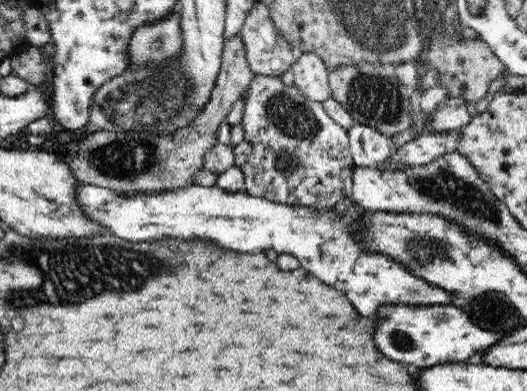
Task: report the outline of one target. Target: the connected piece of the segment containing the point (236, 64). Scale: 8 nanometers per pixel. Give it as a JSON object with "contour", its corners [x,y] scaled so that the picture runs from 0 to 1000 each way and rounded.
{"contour":[[[457,90],[425,100],[417,184],[400,230],[395,261],[374,304],[332,340],[247,338],[186,332],[163,340],[150,361],[150,386],[129,404],[135,445],[154,473],[176,473],[218,488],[226,499],[249,499],[260,488],[317,488],[361,478],[385,427],[385,402],[414,366],[414,335],[429,315],[442,263],[471,230],[482,187],[471,169]]]}

